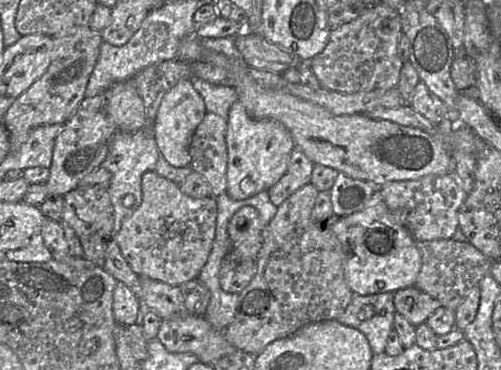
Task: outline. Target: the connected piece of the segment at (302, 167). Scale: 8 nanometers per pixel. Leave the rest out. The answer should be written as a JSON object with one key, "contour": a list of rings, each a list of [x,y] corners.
{"contour":[[[294,147],[285,174],[267,191],[271,203],[280,206],[296,190],[308,184],[313,166],[312,161],[299,148]]]}

